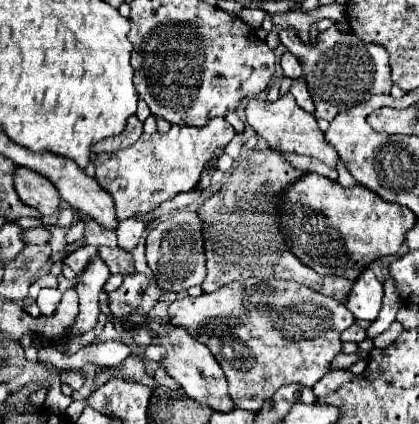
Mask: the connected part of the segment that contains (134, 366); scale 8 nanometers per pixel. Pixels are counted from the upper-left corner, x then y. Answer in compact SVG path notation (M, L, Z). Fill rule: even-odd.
M133 356L127 358L127 360L125 360L121 366L117 366L117 368L107 368L103 374L99 374L99 378L95 380L95 384L101 386L101 384L105 384L109 378L129 378L129 380L147 384L147 386L153 388L153 390L155 390L155 386L157 386L157 382L155 382L151 376L147 376L143 360L141 360L141 358L133 358Z

